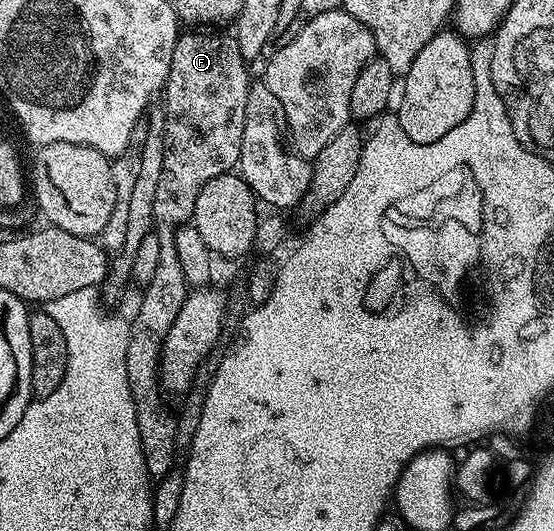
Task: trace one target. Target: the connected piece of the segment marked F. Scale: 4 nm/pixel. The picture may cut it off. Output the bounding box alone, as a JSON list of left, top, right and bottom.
[128,31,252,479]

